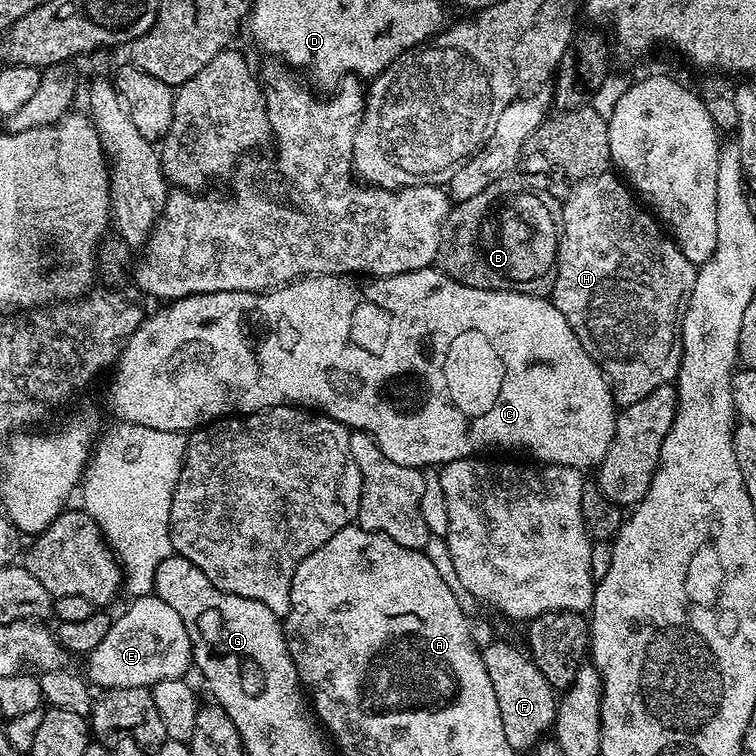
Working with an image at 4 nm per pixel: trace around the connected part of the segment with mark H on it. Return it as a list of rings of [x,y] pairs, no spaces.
[[[605,174],[586,178],[579,186],[568,193],[562,204],[562,227],[560,229],[560,253],[556,255],[556,281],[550,289],[552,305],[570,322],[574,334],[578,334],[578,342],[582,342],[584,349],[596,360],[596,365],[604,371],[612,391],[616,397],[617,405],[627,406],[649,396],[652,391],[663,384],[672,384],[676,379],[676,373],[680,370],[680,327],[684,322],[684,316],[688,313],[688,299],[694,290],[697,265],[688,261],[686,254],[671,235],[658,223],[657,217],[637,197],[633,189],[619,175]]]

